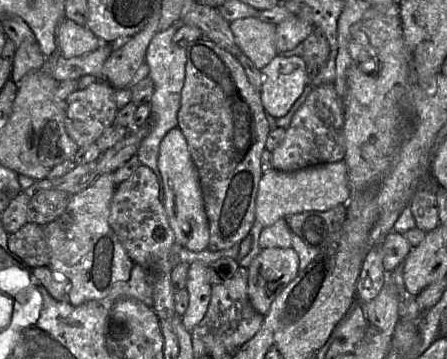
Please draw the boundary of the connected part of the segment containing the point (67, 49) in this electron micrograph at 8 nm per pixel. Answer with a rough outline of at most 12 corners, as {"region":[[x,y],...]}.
{"region":[[66,18],[56,53],[64,58],[96,50],[101,42],[86,25]]}

